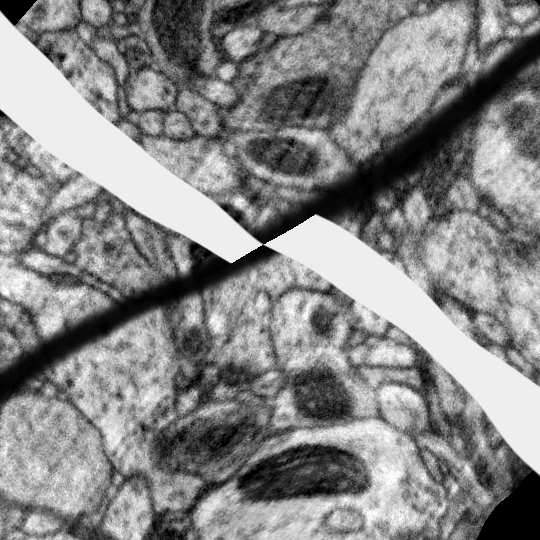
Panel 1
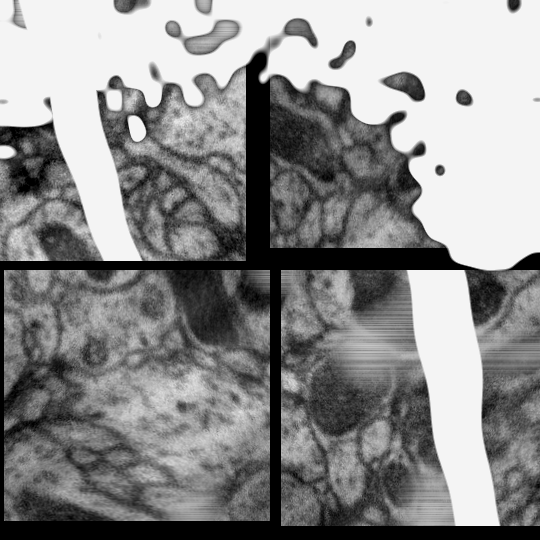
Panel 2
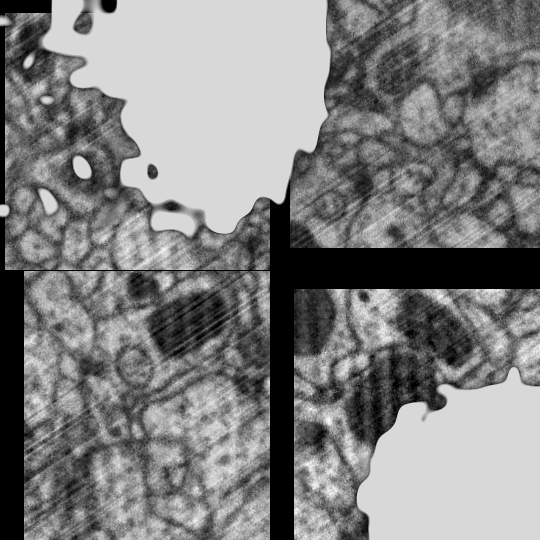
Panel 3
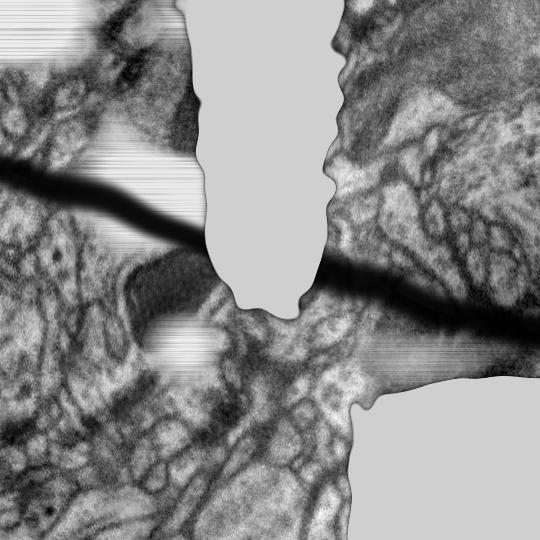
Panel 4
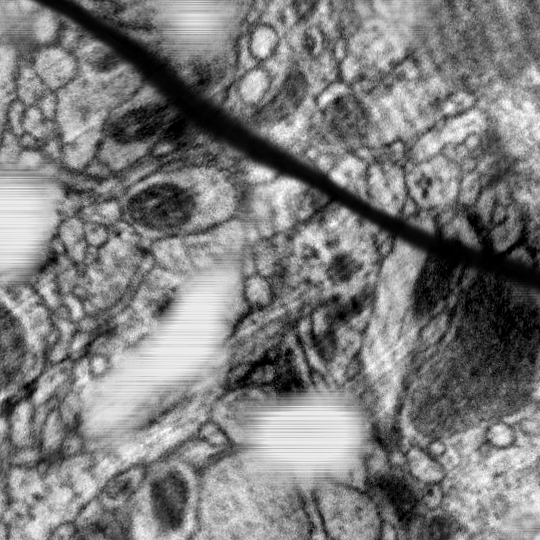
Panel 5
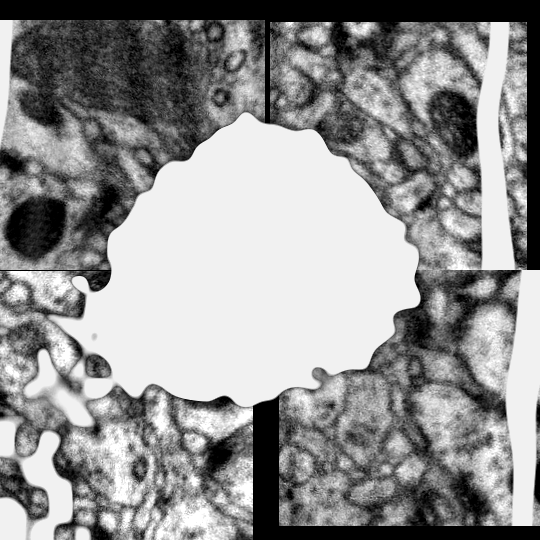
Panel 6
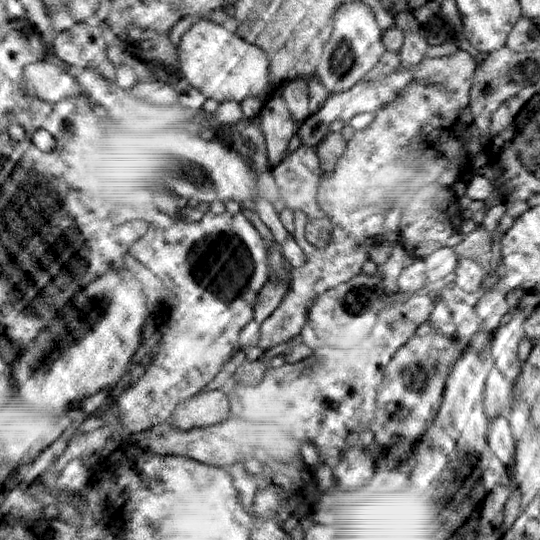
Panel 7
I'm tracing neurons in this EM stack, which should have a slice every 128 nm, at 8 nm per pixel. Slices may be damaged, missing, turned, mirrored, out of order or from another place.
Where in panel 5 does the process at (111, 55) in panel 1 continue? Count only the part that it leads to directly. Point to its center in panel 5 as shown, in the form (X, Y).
(105, 213)

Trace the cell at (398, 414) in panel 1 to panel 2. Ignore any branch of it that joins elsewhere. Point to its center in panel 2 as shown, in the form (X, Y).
(195, 244)

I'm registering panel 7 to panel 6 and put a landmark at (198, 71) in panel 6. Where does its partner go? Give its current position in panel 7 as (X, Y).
(0, 159)

